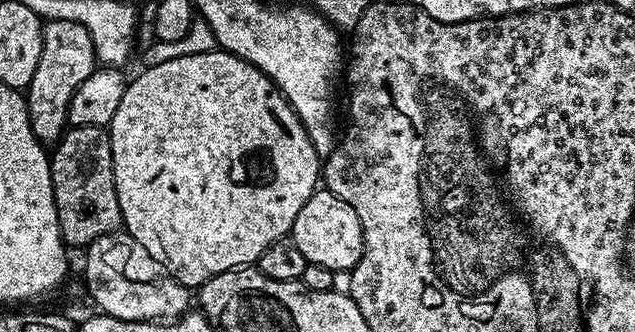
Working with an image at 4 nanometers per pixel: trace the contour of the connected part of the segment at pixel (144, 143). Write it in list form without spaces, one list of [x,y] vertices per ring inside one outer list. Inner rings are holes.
[[[222,49],[177,57],[173,61],[161,61],[161,65],[143,67],[140,72],[135,80],[132,78],[128,82],[121,97],[121,105],[117,105],[117,113],[113,113],[113,121],[109,128],[115,192],[119,198],[122,226],[127,226],[127,231],[131,234],[128,236],[145,249],[149,249],[151,256],[162,261],[167,270],[188,289],[202,285],[206,279],[213,278],[217,273],[243,269],[254,264],[261,257],[261,253],[269,249],[269,245],[273,245],[290,232],[297,213],[301,213],[305,201],[309,201],[309,197],[315,194],[320,186],[321,156],[311,144],[303,122],[295,116],[295,110],[287,104],[286,97],[279,92],[279,88],[264,71]]]

